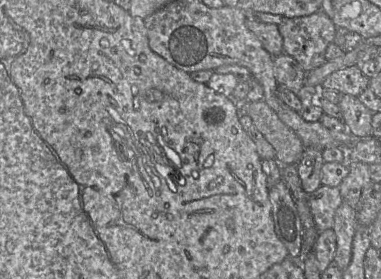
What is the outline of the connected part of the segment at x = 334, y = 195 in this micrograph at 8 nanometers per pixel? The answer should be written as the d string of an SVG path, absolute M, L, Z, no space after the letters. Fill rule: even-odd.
M321 185L308 195L308 202L318 232L333 229L335 212L343 202L339 187Z

